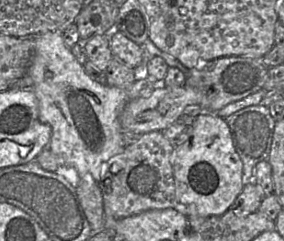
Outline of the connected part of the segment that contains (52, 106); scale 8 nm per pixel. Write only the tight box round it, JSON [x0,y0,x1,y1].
[27,31,165,183]

